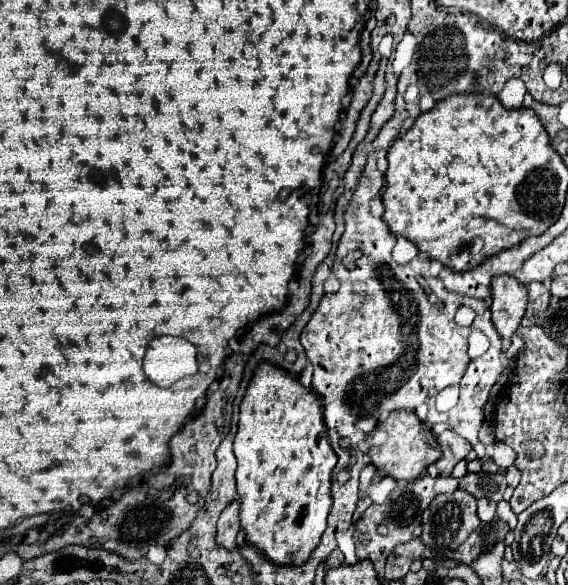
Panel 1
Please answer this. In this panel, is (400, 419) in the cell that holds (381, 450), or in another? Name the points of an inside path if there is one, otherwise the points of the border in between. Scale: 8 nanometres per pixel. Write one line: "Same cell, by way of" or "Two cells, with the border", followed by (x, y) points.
Same cell, by way of (395, 435)

